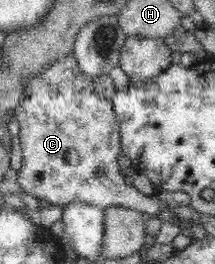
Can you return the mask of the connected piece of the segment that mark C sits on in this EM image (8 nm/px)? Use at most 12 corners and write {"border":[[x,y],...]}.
{"border":[[72,53],[24,82],[24,192],[157,216]]}

